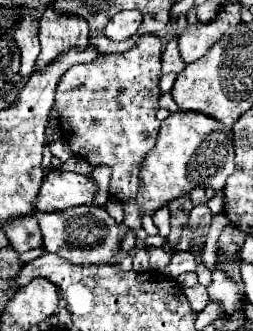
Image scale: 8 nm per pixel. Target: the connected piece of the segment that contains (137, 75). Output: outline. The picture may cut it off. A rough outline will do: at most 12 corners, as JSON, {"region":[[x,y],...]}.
{"region":[[161,38],[73,66],[55,112],[63,140],[139,192],[157,142]]}

